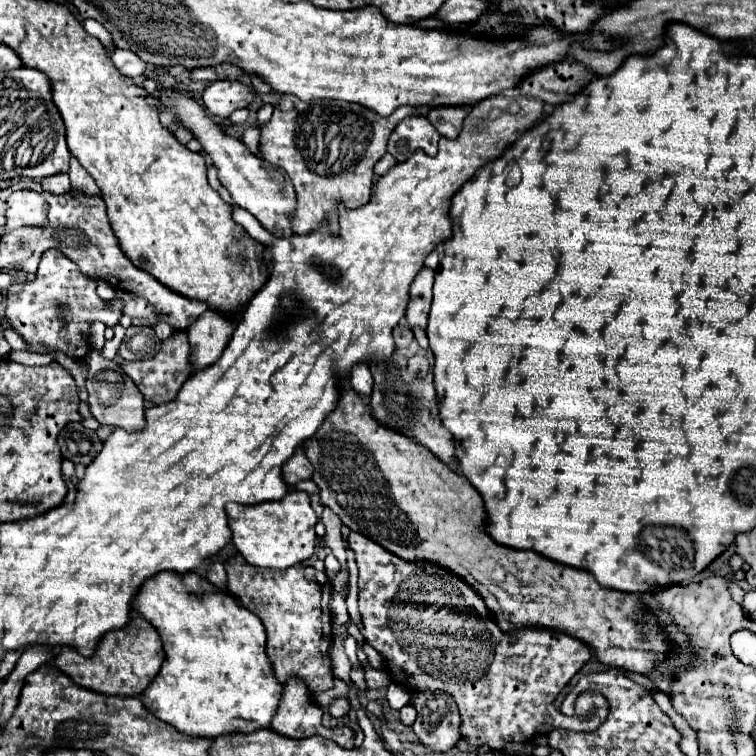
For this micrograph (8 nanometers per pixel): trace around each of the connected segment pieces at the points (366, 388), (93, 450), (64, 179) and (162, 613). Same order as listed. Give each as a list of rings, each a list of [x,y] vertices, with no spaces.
[[[356,366],[356,370],[352,370],[350,384],[358,396],[368,398],[372,394],[372,386],[374,386],[374,378],[372,378],[368,366]]]
[[[72,422],[60,432],[58,444],[66,460],[72,460],[74,464],[84,464],[84,466],[88,466],[104,446],[98,434],[94,430],[84,428],[80,422]]]
[[[56,174],[56,176],[44,178],[42,180],[42,190],[50,192],[50,194],[64,194],[66,190],[70,190],[68,174]]]
[[[158,572],[138,588],[134,598],[134,612],[144,616],[158,630],[166,654],[158,676],[140,696],[144,706],[148,706],[156,718],[188,736],[208,738],[230,732],[254,732],[270,726],[284,688],[272,676],[272,664],[266,654],[266,630],[256,614],[240,606],[230,592],[218,590],[196,572]]]

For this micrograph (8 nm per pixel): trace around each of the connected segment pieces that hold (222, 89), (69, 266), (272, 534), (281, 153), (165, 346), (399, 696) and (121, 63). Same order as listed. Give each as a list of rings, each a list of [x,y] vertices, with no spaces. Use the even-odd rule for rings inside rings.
[[[230,80],[208,84],[202,96],[206,110],[218,118],[228,118],[234,110],[246,108],[252,102],[252,98],[254,92],[250,90],[250,86],[242,82],[230,82]]]
[[[52,248],[42,254],[36,280],[30,284],[12,284],[6,298],[6,316],[16,332],[30,344],[30,352],[58,350],[74,358],[74,350],[88,350],[88,332],[94,320],[116,320],[124,312],[124,302],[114,298],[106,304],[96,294],[96,280],[84,278],[78,266],[60,250]],[[58,308],[66,312],[66,322],[58,320]]]
[[[290,490],[282,500],[270,500],[254,506],[228,504],[226,510],[228,510],[228,526],[232,530],[232,542],[250,564],[284,570],[298,562],[304,562],[314,554],[316,546],[314,526],[318,518],[310,506],[310,496],[306,492]]]
[[[282,96],[274,106],[272,120],[262,126],[260,156],[282,168],[294,184],[296,208],[290,220],[294,234],[316,230],[324,218],[330,218],[330,230],[338,232],[338,202],[356,208],[370,200],[374,164],[386,154],[386,142],[392,130],[406,116],[426,116],[428,110],[428,106],[400,106],[394,114],[380,116],[370,108],[342,100],[302,102],[296,96]]]
[[[176,330],[168,340],[162,342],[162,350],[152,360],[126,362],[126,364],[122,364],[122,368],[124,368],[124,372],[128,372],[128,376],[132,376],[132,380],[138,384],[138,388],[146,400],[150,400],[154,404],[162,404],[162,402],[170,402],[178,394],[182,384],[194,372],[190,354],[192,354],[192,348],[188,342],[188,334],[184,330]]]
[[[391,682],[387,688],[386,698],[393,710],[400,710],[410,701],[411,695],[401,684]]]
[[[116,48],[112,54],[112,62],[128,78],[136,78],[136,76],[144,74],[144,70],[146,70],[146,64],[136,54],[132,54],[130,50]]]

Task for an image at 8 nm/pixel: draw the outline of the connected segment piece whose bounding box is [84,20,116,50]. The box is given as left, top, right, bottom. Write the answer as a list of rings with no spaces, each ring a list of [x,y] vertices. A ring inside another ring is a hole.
[[[84,20],[84,28],[86,28],[86,32],[88,32],[90,36],[98,38],[108,50],[114,50],[114,48],[116,48],[110,32],[108,32],[100,22],[96,22],[96,20]]]

